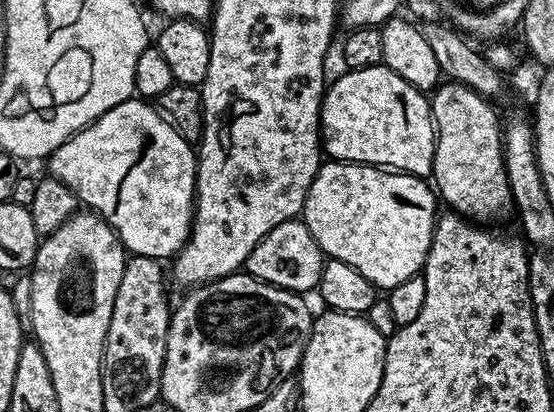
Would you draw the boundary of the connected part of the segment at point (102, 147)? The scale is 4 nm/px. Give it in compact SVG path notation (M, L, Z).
M130 99L111 107L97 121L68 137L47 158L47 165L52 177L62 181L86 210L99 214L116 231L130 254L169 259L187 244L197 191L197 155L190 141L183 139L173 122L148 100Z

